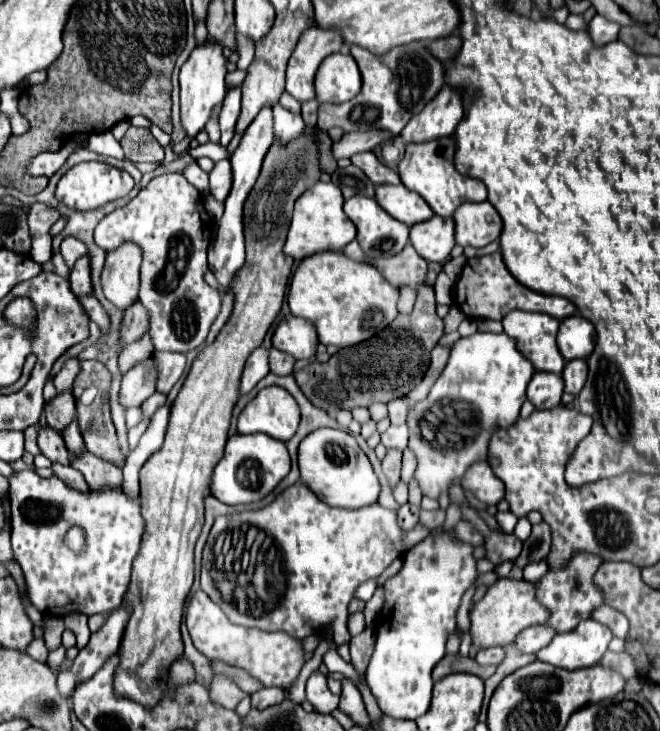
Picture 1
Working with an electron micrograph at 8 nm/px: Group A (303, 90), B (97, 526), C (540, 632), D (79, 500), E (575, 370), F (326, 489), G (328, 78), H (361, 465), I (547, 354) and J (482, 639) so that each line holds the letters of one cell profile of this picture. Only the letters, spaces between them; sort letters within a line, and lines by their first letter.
A
B D
C
E
F H
G
I
J

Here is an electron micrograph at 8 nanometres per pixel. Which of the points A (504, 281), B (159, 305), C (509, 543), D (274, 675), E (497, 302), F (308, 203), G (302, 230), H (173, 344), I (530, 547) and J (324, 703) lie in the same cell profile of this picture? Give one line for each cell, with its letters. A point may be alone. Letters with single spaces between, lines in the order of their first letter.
A E
B H
C
D
F G
I
J

